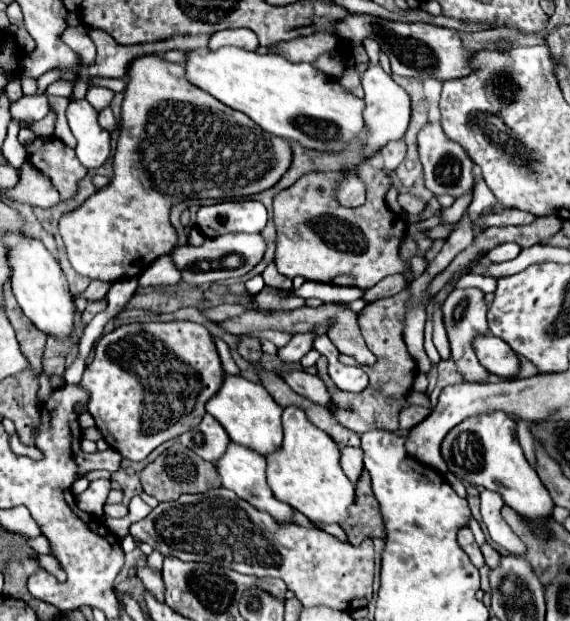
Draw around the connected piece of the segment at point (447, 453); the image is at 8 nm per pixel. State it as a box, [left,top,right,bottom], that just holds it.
[440,411,554,537]

